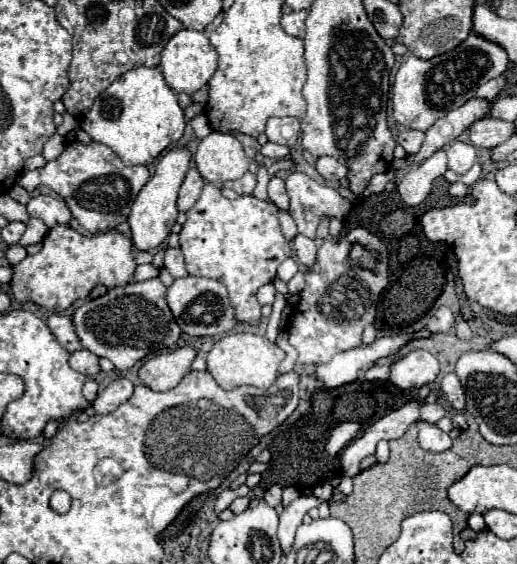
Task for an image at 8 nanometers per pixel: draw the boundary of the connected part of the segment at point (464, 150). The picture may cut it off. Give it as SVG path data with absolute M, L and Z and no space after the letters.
M466 142L448 144L446 154L448 154L448 168L454 170L456 174L466 174L476 162L476 150Z

